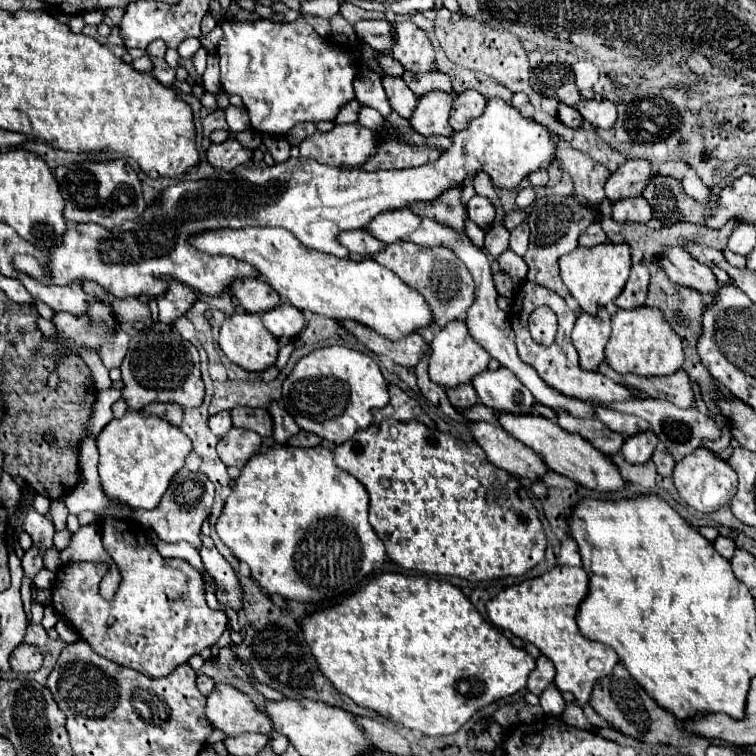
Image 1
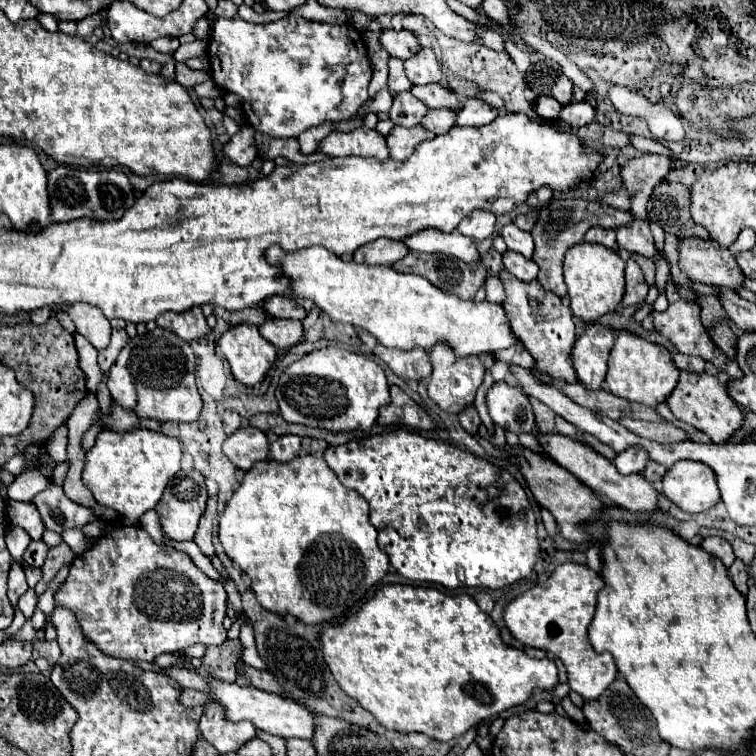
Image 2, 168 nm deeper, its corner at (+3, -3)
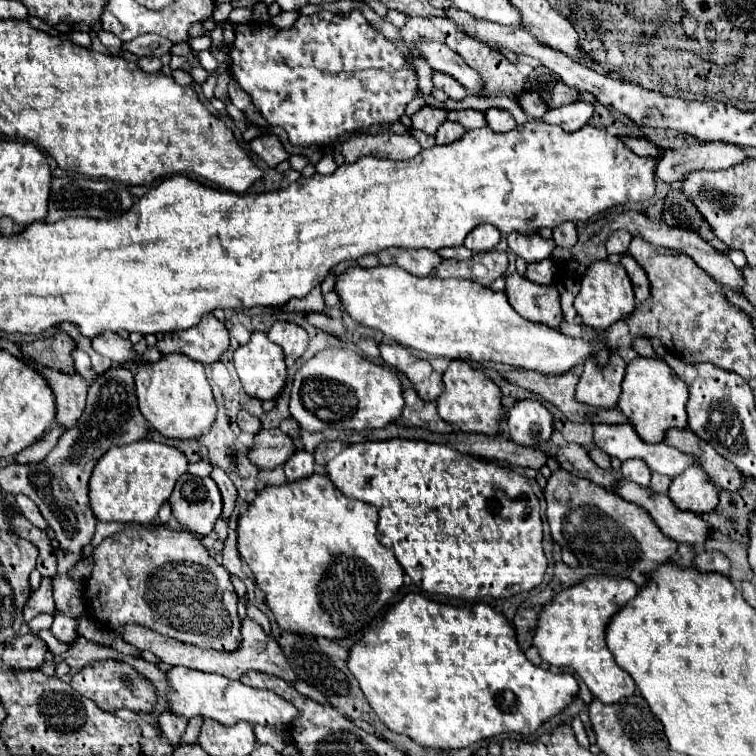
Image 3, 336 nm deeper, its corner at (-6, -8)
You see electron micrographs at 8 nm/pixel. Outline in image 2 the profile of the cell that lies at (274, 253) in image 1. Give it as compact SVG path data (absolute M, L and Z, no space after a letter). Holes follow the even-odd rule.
M270 245L264 251L264 257L270 265L282 269L298 301L312 299L332 321L360 327L372 333L384 347L432 349L438 341L444 341L456 355L466 357L494 353L512 347L518 341L502 305L490 301L462 301L444 295L420 275L404 275L384 265L346 263L326 247L308 247L288 253L278 245Z

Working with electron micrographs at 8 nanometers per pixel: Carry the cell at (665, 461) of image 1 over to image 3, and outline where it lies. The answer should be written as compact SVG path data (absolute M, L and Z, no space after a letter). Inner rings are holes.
M653 474L653 478L651 478L651 484L649 484L649 488L653 490L653 492L661 492L661 494L665 494L667 492L667 488L671 486L671 476L663 476L663 474Z

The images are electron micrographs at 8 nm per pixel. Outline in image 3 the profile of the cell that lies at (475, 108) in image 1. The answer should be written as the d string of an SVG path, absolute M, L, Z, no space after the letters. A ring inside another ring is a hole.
M489 108L489 110L485 110L485 116L487 116L487 122L489 122L489 128L493 128L495 132L509 132L509 130L517 128L515 118L507 110Z

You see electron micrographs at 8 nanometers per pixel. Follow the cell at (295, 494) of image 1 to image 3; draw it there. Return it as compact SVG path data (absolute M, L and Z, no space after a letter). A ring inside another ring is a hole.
M313 474L305 480L299 482L285 482L281 486L265 486L257 498L249 504L247 512L239 518L239 526L237 526L237 548L239 554L243 556L245 562L249 562L255 578L257 578L257 586L265 592L265 602L271 608L271 612L275 614L277 624L283 630L295 632L295 634L309 634L315 638L347 638L347 636L355 636L359 632L363 632L365 628L371 626L371 622L379 616L379 612L387 606L387 602L393 598L393 594L401 588L403 584L403 568L401 564L397 564L397 558L393 554L393 550L385 548L379 540L377 540L377 508L373 508L371 504L347 498L345 494L337 492L337 488L333 488L331 480L327 476L319 476Z

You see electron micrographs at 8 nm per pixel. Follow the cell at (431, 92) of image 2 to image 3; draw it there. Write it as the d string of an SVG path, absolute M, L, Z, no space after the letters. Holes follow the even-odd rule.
M467 108L467 110L451 110L449 112L449 120L453 122L459 122L463 128L467 130L473 130L473 128L483 128L487 126L485 122L485 114L479 112L479 110L473 110L473 108Z

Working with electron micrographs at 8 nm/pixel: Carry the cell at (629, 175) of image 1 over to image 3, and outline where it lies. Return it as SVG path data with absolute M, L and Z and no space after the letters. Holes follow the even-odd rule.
M729 142L685 144L675 150L665 150L657 164L657 178L663 182L683 180L685 172L693 170L723 170L745 160L745 152Z

